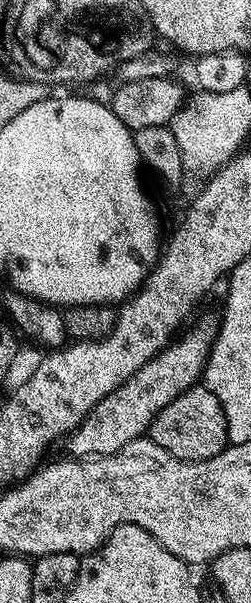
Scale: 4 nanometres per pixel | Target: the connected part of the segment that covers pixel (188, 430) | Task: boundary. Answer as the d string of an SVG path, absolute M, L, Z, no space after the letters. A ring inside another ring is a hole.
M205 384L193 385L188 392L172 399L172 403L168 403L160 415L156 415L150 424L148 437L181 461L207 461L220 455L220 451L228 444L226 416L220 407L220 399L216 399L216 395L212 395Z

